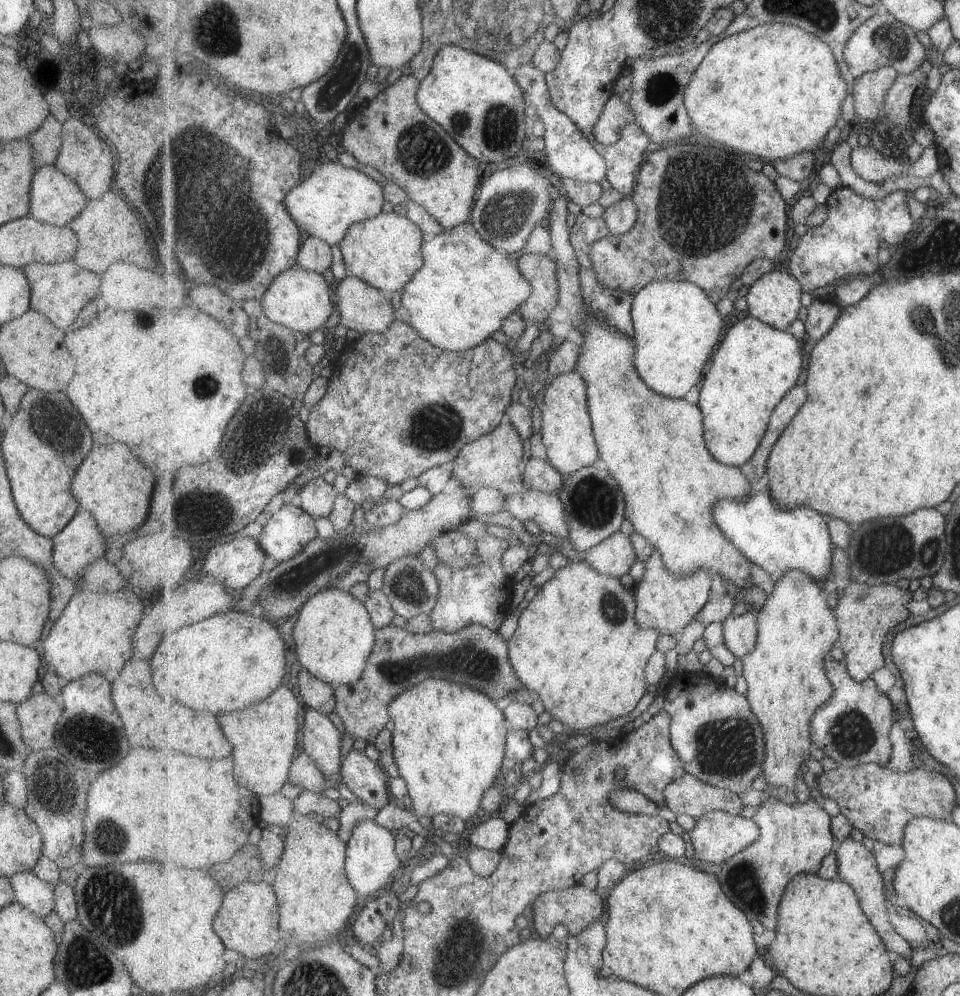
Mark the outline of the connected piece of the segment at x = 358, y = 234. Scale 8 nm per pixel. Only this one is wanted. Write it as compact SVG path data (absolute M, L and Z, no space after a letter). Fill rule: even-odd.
M392 211L390 213L382 212L372 219L353 224L347 231L345 238L340 242L339 247L345 262L347 276L362 278L378 289L392 293L402 291L406 284L414 278L415 273L423 268L424 252L422 246L426 239L422 228L415 221Z

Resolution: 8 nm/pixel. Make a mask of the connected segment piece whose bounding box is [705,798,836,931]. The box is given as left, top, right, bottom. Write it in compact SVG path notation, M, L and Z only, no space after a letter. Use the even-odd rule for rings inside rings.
M773 798L763 804L753 820L759 825L760 837L751 846L744 848L723 864L713 864L713 866L709 864L705 869L718 877L727 896L730 896L730 899L748 914L751 921L756 924L760 923L766 929L776 931L780 919L782 898L786 894L787 885L799 873L818 874L826 856L835 850L833 817L824 808L821 808L817 801L810 798L804 804L797 801L793 806Z

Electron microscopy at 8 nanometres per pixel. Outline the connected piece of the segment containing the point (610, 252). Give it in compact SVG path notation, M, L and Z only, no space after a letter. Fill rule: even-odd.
M681 144L681 146L660 148L653 154L649 154L649 158L640 168L638 181L632 194L632 198L638 206L638 223L626 235L609 234L592 244L590 250L590 257L593 261L592 268L595 269L598 281L602 285L615 291L636 295L653 281L691 281L703 288L710 299L717 304L721 298L725 298L729 294L733 282L737 278L741 278L743 272L755 259L775 260L783 252L785 234L787 234L787 222L789 222L791 216L791 214L787 214L788 202L783 198L775 180L767 178L763 172L751 170L741 154L735 154L735 152L729 154L729 152L731 152L731 148L723 148L723 146L717 146L717 148L713 146L711 148L711 146L703 146L703 144Z

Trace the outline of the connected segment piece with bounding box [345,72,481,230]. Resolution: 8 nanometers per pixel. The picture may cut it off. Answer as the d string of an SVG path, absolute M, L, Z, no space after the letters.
M412 72L384 86L376 97L355 116L345 130L345 148L361 164L378 170L389 181L407 190L411 200L424 206L446 230L471 220L479 184L479 170L465 148L433 120L420 105L418 92L422 81Z

